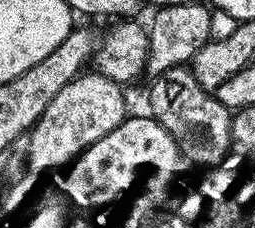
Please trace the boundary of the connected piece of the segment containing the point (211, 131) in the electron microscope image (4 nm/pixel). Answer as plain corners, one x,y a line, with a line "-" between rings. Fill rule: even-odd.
190,66
174,67
154,76
150,82
150,118
156,119
169,132
192,164
200,163
204,169
210,169
218,166
226,155
232,154
232,108
221,105
217,97
205,93
205,89
201,89
201,81
197,81

